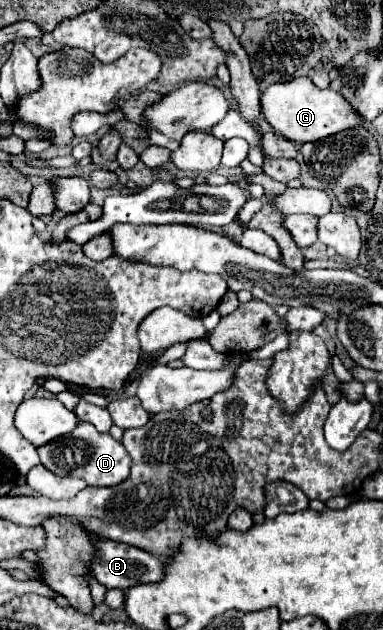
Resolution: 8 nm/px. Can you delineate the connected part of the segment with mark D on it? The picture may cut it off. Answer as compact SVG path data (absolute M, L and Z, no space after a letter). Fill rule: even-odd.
M79 422L79 426L69 436L59 436L37 448L37 452L41 456L41 464L53 474L83 478L89 486L115 486L129 476L131 458L123 444L111 434L99 434L95 426L87 422Z

